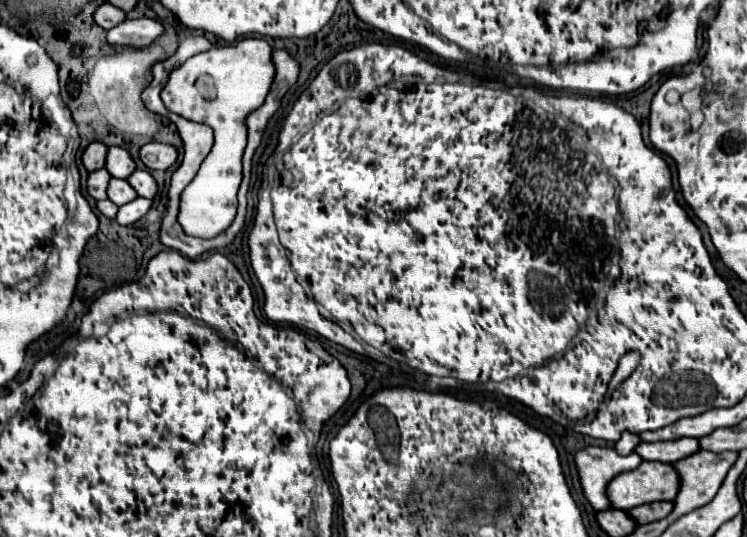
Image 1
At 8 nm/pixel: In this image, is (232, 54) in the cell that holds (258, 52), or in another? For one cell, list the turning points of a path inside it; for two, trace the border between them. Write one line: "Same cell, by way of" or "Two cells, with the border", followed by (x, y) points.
Same cell, by way of (254, 57)

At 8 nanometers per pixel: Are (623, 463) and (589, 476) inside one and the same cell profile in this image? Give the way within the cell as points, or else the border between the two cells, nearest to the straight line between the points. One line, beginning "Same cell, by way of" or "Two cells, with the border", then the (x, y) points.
Same cell, by way of (604, 463)

